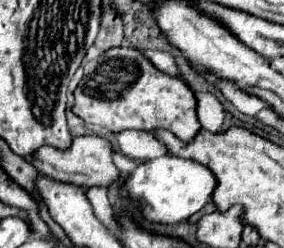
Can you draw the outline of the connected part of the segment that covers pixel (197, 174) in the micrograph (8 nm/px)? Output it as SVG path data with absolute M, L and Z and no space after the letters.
M162 155L140 163L122 183L122 191L140 207L144 219L162 225L182 223L196 211L200 211L212 199L214 187L216 177L204 165L172 155Z

